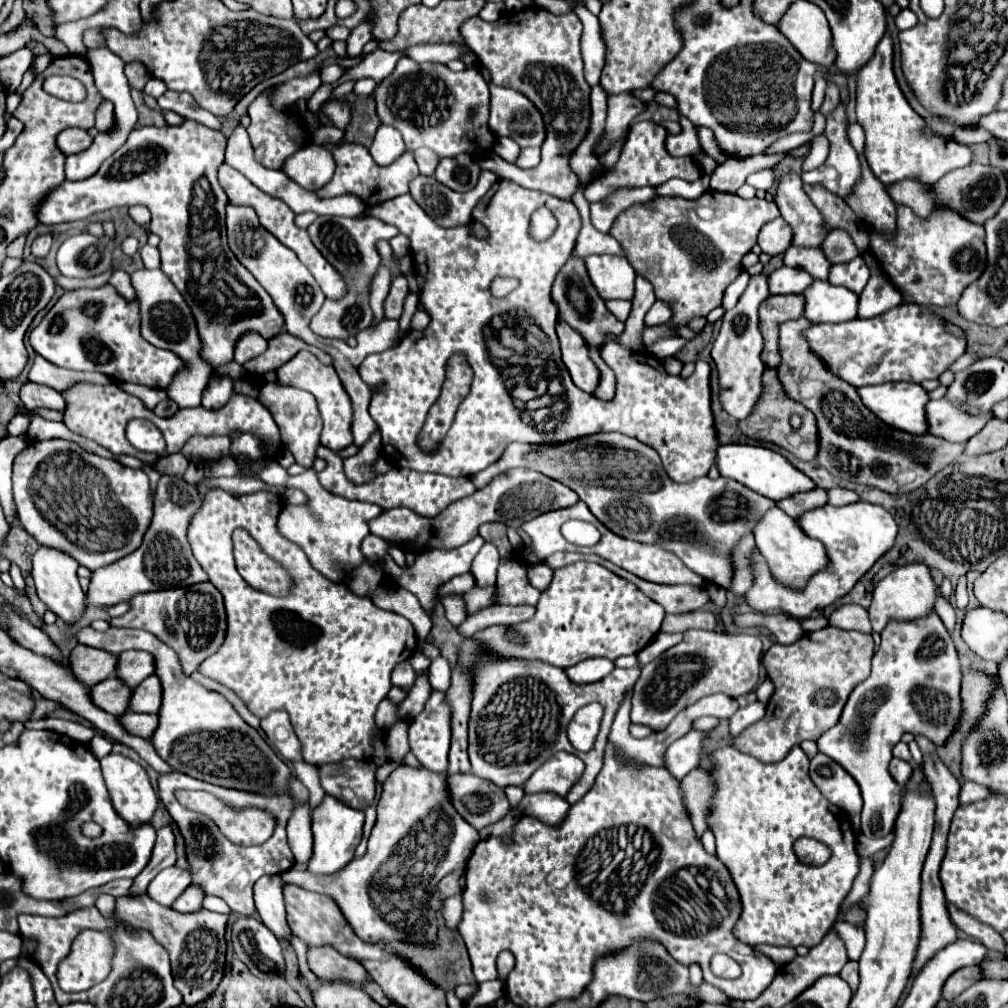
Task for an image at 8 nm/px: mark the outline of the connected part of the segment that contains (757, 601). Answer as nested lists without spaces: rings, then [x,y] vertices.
[[[863,500],[853,502],[849,506],[841,506],[841,508],[827,504],[823,508],[809,510],[801,514],[797,524],[809,538],[823,542],[829,554],[829,566],[827,570],[819,570],[817,574],[813,574],[813,578],[805,584],[803,590],[793,590],[791,586],[783,586],[781,582],[777,582],[777,578],[771,576],[771,570],[765,558],[755,548],[751,556],[753,558],[753,586],[745,592],[745,602],[757,612],[779,610],[799,620],[809,618],[817,606],[829,606],[837,598],[845,596],[855,586],[855,582],[893,546],[895,536],[897,536],[897,524],[893,516],[885,508],[863,502]]]

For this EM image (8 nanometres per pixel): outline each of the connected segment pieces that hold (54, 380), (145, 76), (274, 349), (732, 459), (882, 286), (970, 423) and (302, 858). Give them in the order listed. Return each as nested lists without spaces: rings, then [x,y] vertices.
[[[35,356],[35,362],[29,370],[29,380],[39,382],[39,384],[47,384],[53,386],[57,392],[61,392],[63,388],[79,382],[79,380],[87,380],[93,384],[103,384],[107,382],[107,376],[103,374],[95,374],[95,372],[73,372],[73,370],[63,370],[51,362],[47,362],[41,356]]]
[[[131,62],[125,66],[125,76],[129,80],[129,84],[137,90],[143,90],[143,86],[147,84],[147,80],[151,78],[149,72],[139,64],[139,62]]]
[[[281,332],[281,334],[277,334],[277,336],[273,336],[269,340],[269,348],[261,356],[253,358],[243,368],[247,372],[255,372],[255,374],[277,370],[279,366],[289,362],[301,350],[311,350],[323,364],[333,364],[333,358],[329,358],[329,354],[325,354],[321,348],[309,346],[307,342],[301,342],[301,338],[297,338],[297,336],[289,334],[289,332]]]
[[[727,444],[717,448],[717,460],[715,460],[719,474],[731,480],[741,482],[743,486],[751,488],[753,492],[769,498],[769,500],[783,500],[797,492],[809,492],[815,488],[815,484],[799,472],[795,466],[791,466],[781,454],[761,448],[761,446],[749,446],[749,444]]]
[[[865,252],[865,262],[871,268],[871,278],[867,282],[867,286],[863,288],[863,292],[859,294],[859,318],[873,318],[879,316],[895,306],[899,306],[903,302],[901,292],[889,282],[887,276],[883,276],[877,260],[873,258],[873,254]]]
[[[945,398],[927,402],[925,414],[929,422],[927,432],[937,434],[939,438],[949,438],[949,442],[967,442],[989,420],[987,414],[971,416],[971,414],[961,412],[957,406],[953,406]]]
[[[301,804],[295,808],[293,818],[289,820],[286,828],[287,841],[295,862],[305,864],[313,852],[313,836],[311,836],[311,816],[309,806]]]

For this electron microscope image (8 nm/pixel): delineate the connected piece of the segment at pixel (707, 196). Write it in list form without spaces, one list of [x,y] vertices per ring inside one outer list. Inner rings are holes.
[[[707,190],[697,200],[653,198],[647,204],[631,206],[629,210],[621,212],[615,218],[609,234],[621,244],[621,248],[623,248],[629,264],[633,266],[633,270],[641,278],[649,278],[656,298],[669,302],[671,308],[675,310],[675,316],[673,316],[673,320],[669,324],[661,324],[661,326],[655,326],[655,328],[645,328],[645,334],[641,334],[641,338],[645,338],[645,346],[649,348],[657,338],[671,336],[673,334],[673,326],[685,326],[689,322],[689,318],[707,316],[713,308],[721,306],[725,288],[743,270],[741,268],[741,258],[755,246],[761,226],[765,222],[777,218],[777,216],[779,216],[779,208],[771,200],[769,202],[767,200],[759,200],[759,198],[743,200],[737,194],[725,194],[725,192],[715,192],[715,190],[713,192]],[[703,206],[713,210],[713,216],[707,218],[707,220],[703,220],[697,214],[699,208],[703,208]]]

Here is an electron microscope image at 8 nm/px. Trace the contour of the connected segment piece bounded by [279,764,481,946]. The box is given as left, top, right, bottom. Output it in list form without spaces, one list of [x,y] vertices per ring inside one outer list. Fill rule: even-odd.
[[[401,764],[383,782],[383,792],[377,802],[377,822],[365,856],[351,860],[345,870],[327,878],[291,868],[279,874],[281,880],[333,898],[363,942],[377,944],[401,940],[419,946],[435,946],[437,918],[427,918],[427,904],[431,906],[437,882],[441,882],[445,872],[463,870],[473,848],[481,840],[479,832],[465,820],[461,828],[461,816],[449,802],[445,778],[447,774],[433,774],[425,768],[417,770]],[[453,824],[457,824],[457,830]],[[441,870],[443,874],[439,876]]]

